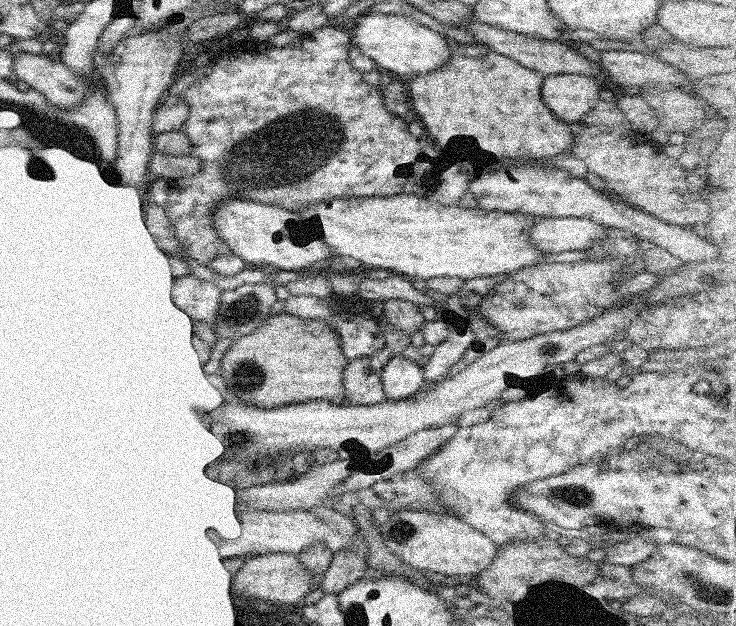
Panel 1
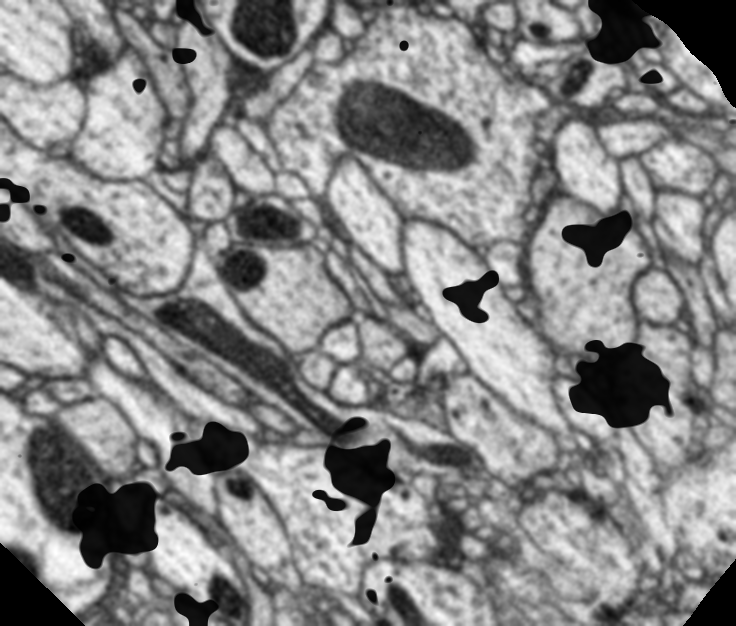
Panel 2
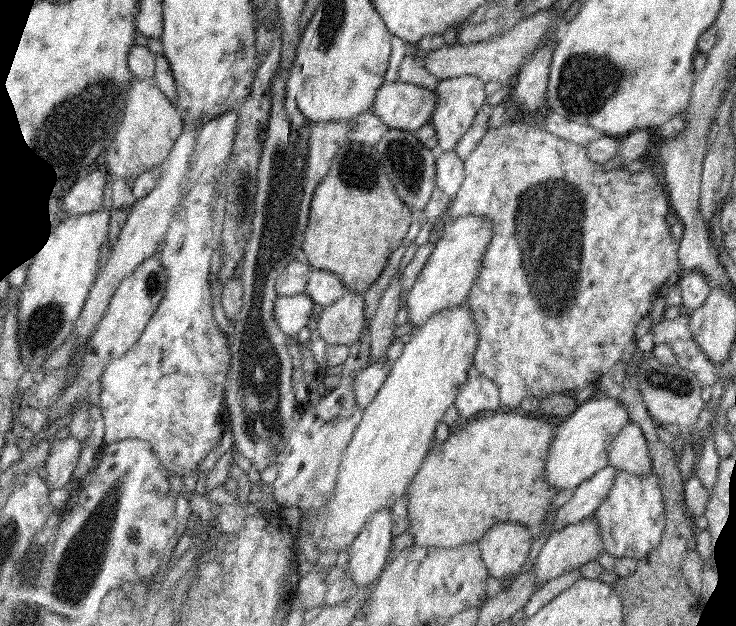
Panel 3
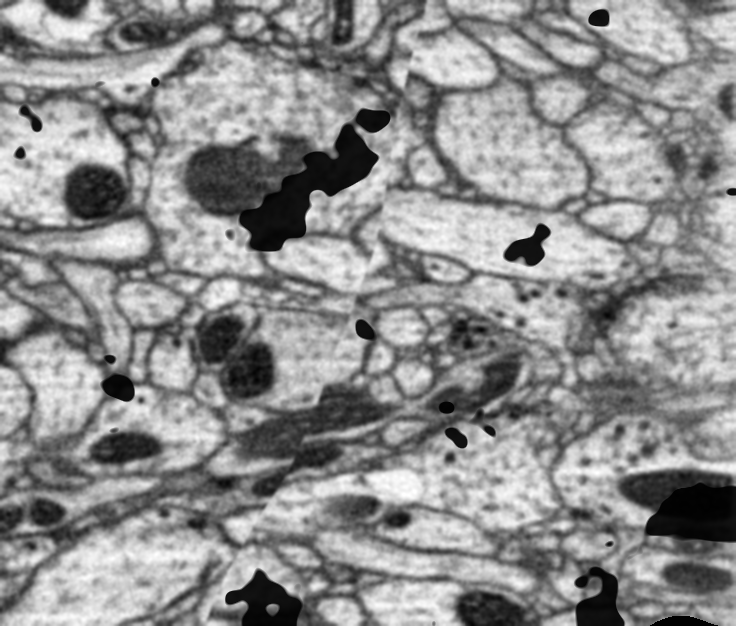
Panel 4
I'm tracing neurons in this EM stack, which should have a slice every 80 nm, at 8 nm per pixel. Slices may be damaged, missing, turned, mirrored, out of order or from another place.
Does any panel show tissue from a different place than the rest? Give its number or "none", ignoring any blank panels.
none

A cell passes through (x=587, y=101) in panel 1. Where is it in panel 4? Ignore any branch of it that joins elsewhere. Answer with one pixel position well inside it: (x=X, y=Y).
(x=557, y=99)

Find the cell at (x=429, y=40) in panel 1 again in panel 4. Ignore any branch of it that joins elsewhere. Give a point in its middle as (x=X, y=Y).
(x=452, y=60)

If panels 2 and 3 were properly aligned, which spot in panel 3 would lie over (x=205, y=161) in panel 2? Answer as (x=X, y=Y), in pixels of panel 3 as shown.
(x=439, y=86)

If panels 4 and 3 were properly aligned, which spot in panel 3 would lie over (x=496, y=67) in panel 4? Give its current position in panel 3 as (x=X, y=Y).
(x=552, y=493)

